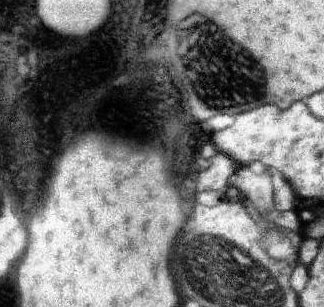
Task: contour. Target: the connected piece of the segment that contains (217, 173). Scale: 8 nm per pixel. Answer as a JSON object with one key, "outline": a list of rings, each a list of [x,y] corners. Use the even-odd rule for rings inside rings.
{"outline":[[[218,151],[211,159],[211,165],[199,175],[197,191],[215,189],[215,191],[224,192],[230,185],[231,176],[235,173],[237,167],[234,159]]]}

